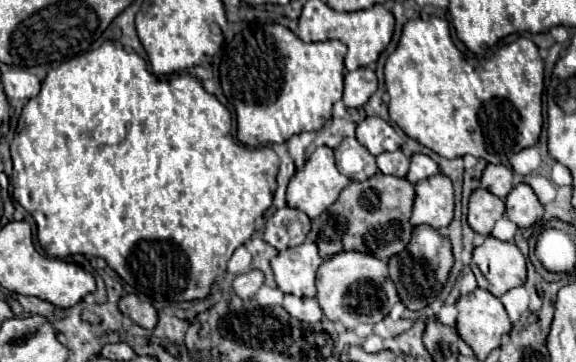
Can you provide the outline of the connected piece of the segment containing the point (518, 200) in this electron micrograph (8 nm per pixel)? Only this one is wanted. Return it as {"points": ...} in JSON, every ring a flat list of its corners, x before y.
{"points":[[518,183,506,197,506,217,518,227,532,227,544,215,544,207,538,201,530,185]]}

